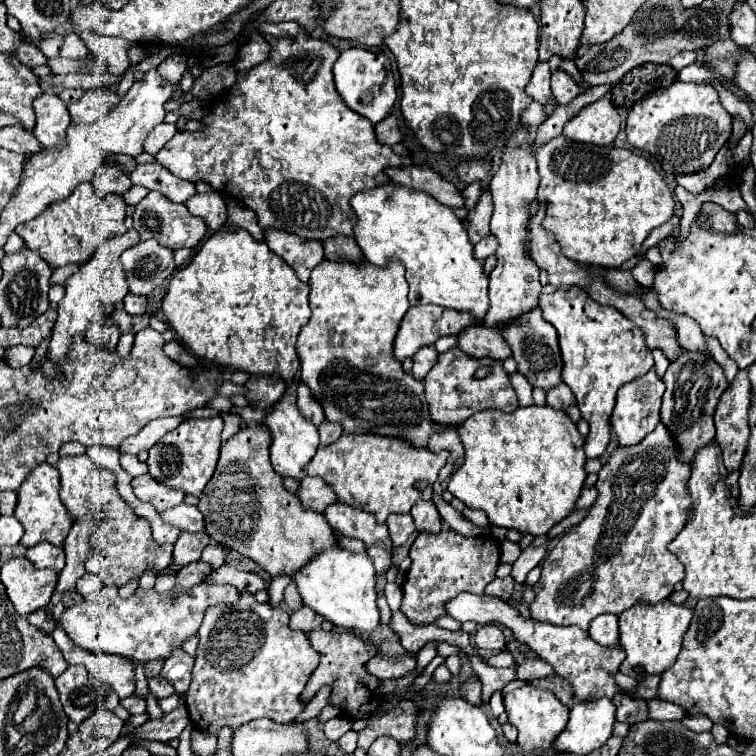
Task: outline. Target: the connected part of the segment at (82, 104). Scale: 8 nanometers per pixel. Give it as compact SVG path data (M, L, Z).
M87 89L83 97L67 105L71 119L77 125L89 125L97 121L103 113L109 113L119 103L119 95L113 89Z

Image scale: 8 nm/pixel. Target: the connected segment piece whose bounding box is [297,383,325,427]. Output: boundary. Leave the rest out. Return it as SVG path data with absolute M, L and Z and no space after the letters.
M299 383L299 391L297 391L297 405L299 405L299 411L305 419L309 419L315 427L319 427L323 421L325 421L325 415L323 415L323 409L321 405L313 399L311 391Z

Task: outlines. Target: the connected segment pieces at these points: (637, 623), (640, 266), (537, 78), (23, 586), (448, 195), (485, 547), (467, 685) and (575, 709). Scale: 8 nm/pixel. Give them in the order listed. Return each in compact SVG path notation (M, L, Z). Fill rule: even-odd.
M669 599L657 603L657 605L633 605L625 613L619 615L619 635L621 635L621 647L625 649L627 657L621 663L619 671L635 677L637 681L641 677L649 675L661 675L673 661L677 661L677 655L681 651L683 635L689 629L693 611L685 609L681 605L673 605ZM635 669L641 669L643 673L637 673Z
M643 259L633 267L633 277L643 285L643 287L651 287L653 285L653 277L655 277L655 267L651 265L651 261Z
M539 61L535 71L533 71L533 77L527 85L527 93L539 101L539 103L547 103L549 97L553 95L551 93L551 85L549 85L549 77L551 77L551 69L549 69L549 63L547 61Z
M13 557L1 565L1 581L19 615L29 615L47 607L57 587L55 569L37 569L27 557Z
M419 165L401 167L401 169L391 167L391 169L385 169L385 173L393 183L423 191L423 193L431 195L433 199L437 199L439 203L443 203L451 209L465 207L465 199L463 199L461 191L453 183L445 181L439 173L431 171L429 167L419 167Z
M443 529L437 535L419 533L419 537L411 547L409 557L413 565L407 571L401 611L409 617L411 623L417 625L433 623L435 617L441 615L441 605L453 599L461 591L481 595L487 583L495 579L495 571L501 563L499 543L491 535L463 537L453 529Z
M471 677L461 683L461 695L471 703L471 705L481 705L481 681L477 677Z
M601 697L595 701L577 701L571 707L565 731L555 741L555 749L589 755L613 735L615 721L615 705L611 699Z

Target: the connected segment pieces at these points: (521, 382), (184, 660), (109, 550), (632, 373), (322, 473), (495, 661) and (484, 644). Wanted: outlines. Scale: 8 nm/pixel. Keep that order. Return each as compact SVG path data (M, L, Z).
M513 373L513 375L511 375L511 383L513 383L515 391L517 391L519 405L521 405L521 407L531 405L531 403L533 403L533 399L531 399L531 391L533 391L533 389L531 389L529 381L527 381L521 373Z
M179 651L165 661L161 675L175 687L177 693L185 693L191 683L191 669L193 669L193 659L187 653Z
M89 453L83 455L63 455L57 463L61 475L61 499L69 513L79 519L93 513L105 513L105 523L97 527L91 543L93 555L87 559L87 571L97 575L105 585L125 585L131 577L141 577L149 567L161 571L173 561L173 544L155 545L151 537L151 527L147 521L137 517L133 509L119 497L115 487L115 475L97 465Z
M583 287L557 289L553 295L541 295L539 307L559 335L563 357L563 381L571 387L583 419L589 423L591 433L585 439L587 459L599 457L609 443L609 417L615 405L615 393L621 385L641 377L653 367L653 357L645 345L643 331L635 327L615 307L603 307L593 301Z
M341 435L333 445L319 449L305 467L311 477L321 477L335 491L337 501L373 513L385 523L391 513L409 513L417 499L433 499L433 483L449 453L415 449L405 441L379 435Z
M501 651L497 655L491 655L485 659L489 665L493 667L509 667L509 669L517 669L517 661L513 659L513 655L509 651Z
M483 625L475 633L475 643L481 649L503 649L505 647L505 637L503 631L497 625Z

